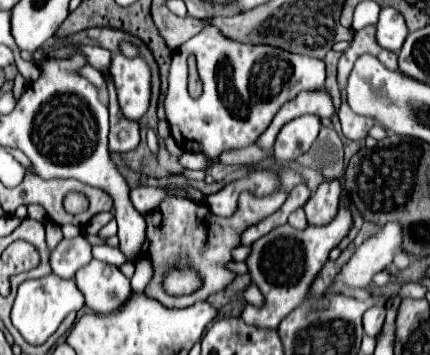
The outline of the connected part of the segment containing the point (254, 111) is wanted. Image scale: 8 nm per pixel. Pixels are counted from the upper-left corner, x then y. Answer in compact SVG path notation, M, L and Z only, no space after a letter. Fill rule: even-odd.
M206 24L200 34L174 50L172 56L168 76L170 86L164 102L172 138L184 152L202 152L208 158L218 160L218 154L224 148L244 148L254 144L284 102L292 100L302 90L324 88L324 78L324 60L306 54L292 54L268 44L238 42L226 38L214 24ZM186 54L192 54L198 62L198 74L204 86L202 98L190 98L184 88Z

